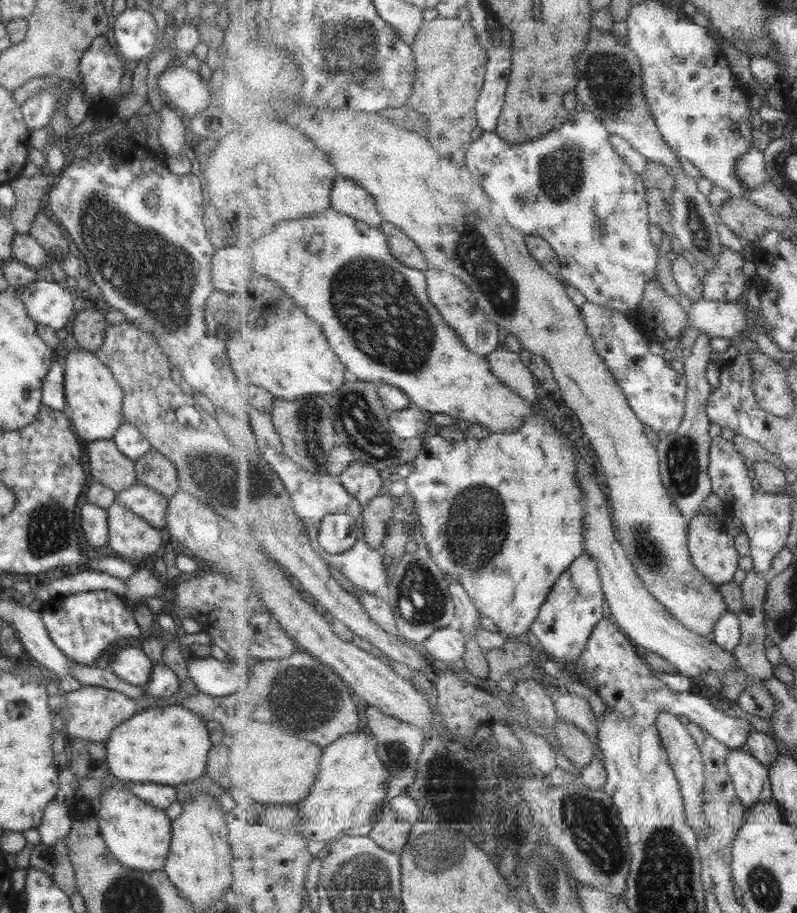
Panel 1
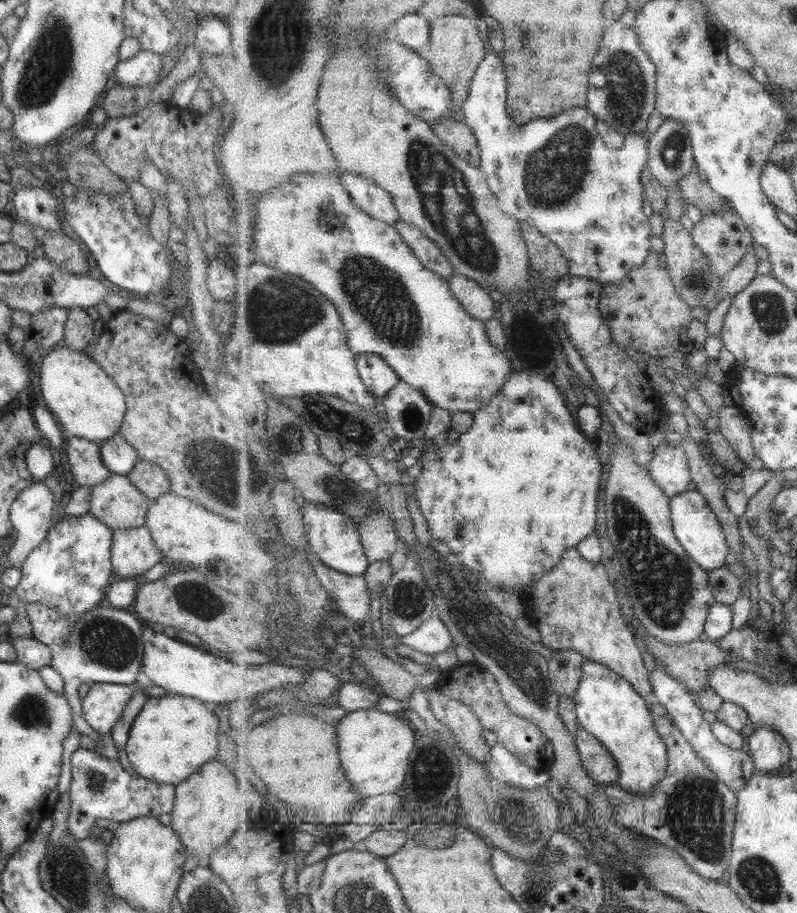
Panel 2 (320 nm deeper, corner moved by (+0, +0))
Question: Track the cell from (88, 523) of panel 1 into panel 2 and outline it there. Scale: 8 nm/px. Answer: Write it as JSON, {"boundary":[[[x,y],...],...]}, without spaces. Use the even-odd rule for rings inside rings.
{"boundary":[[[88,512],[81,516],[69,516],[68,520],[52,524],[45,538],[29,552],[20,565],[20,580],[13,588],[13,592],[17,593],[17,596],[26,604],[38,602],[47,608],[54,608],[70,624],[86,610],[104,604],[112,570],[110,565],[111,532]]]}

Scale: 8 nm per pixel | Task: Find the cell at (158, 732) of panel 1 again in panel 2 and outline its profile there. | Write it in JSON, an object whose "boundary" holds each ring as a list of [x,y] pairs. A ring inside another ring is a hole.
{"boundary":[[[151,695],[145,699],[131,724],[124,746],[125,754],[139,777],[158,785],[171,784],[174,788],[201,764],[215,758],[219,743],[216,734],[230,720],[224,711],[217,712],[217,709],[197,699]]]}

